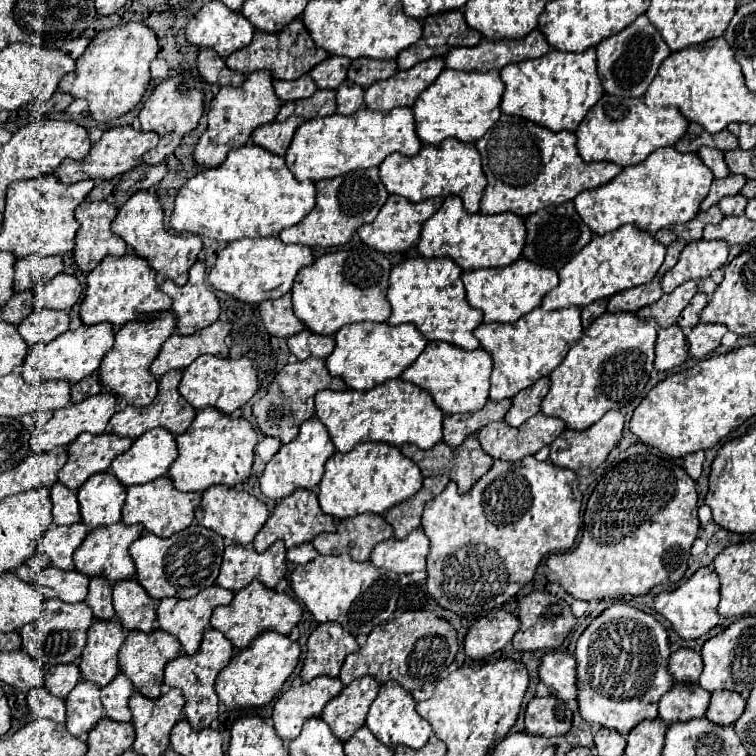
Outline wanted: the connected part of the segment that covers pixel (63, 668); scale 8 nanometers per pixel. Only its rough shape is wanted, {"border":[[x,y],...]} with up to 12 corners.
{"border":[[75,662],[45,670],[47,690],[65,698],[81,680]]}

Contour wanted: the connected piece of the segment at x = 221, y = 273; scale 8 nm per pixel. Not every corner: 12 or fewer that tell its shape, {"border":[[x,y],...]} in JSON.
{"border":[[241,238],[209,272],[217,290],[259,304],[291,292],[309,246]]}

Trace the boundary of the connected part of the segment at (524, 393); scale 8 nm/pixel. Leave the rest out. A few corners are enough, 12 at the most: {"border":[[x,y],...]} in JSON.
{"border":[[549,378],[513,398],[505,414],[509,426],[521,426],[541,410],[541,400],[549,392]]}

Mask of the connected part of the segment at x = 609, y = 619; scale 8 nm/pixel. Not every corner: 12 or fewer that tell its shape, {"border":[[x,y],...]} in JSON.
{"border":[[625,602],[579,636],[583,720],[623,736],[673,686],[665,626]]}

